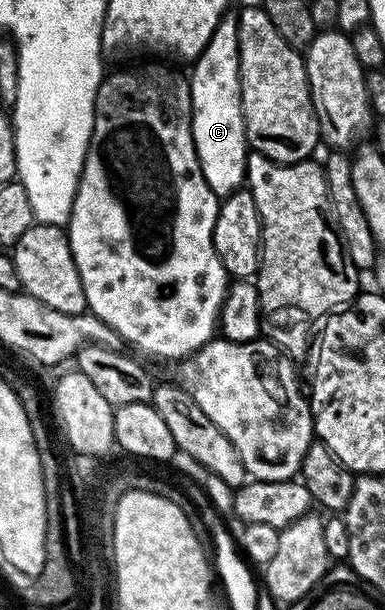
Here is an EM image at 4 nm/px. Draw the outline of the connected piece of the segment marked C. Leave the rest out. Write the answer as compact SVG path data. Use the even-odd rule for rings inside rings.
M223 16L216 32L212 32L212 40L204 48L204 52L193 59L194 71L189 71L190 83L190 127L194 137L194 147L198 153L198 162L202 165L204 180L208 180L208 188L219 196L233 194L246 182L246 125L242 119L242 85L238 79L238 20L234 16Z

